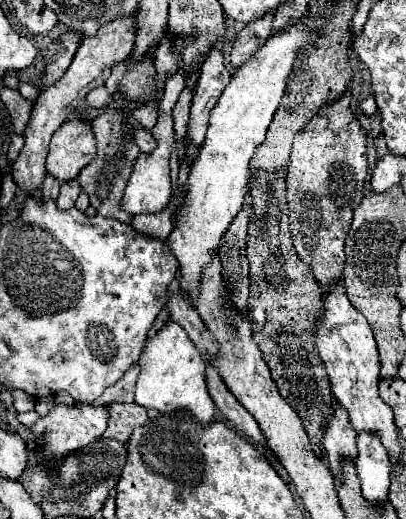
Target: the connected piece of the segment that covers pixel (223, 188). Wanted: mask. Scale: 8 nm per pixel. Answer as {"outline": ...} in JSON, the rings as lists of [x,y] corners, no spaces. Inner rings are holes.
{"outline":[[[306,18],[294,22],[288,30],[280,30],[270,36],[250,62],[236,68],[230,84],[224,88],[210,114],[204,146],[190,168],[188,194],[178,208],[176,228],[168,236],[170,250],[180,262],[182,288],[188,292],[190,302],[198,296],[196,282],[208,262],[208,256],[218,248],[222,234],[228,230],[230,222],[244,204],[244,194],[250,180],[250,158],[266,138],[266,130],[280,106],[294,62],[298,60],[300,50],[314,44],[316,38],[318,32],[306,24]]]}

